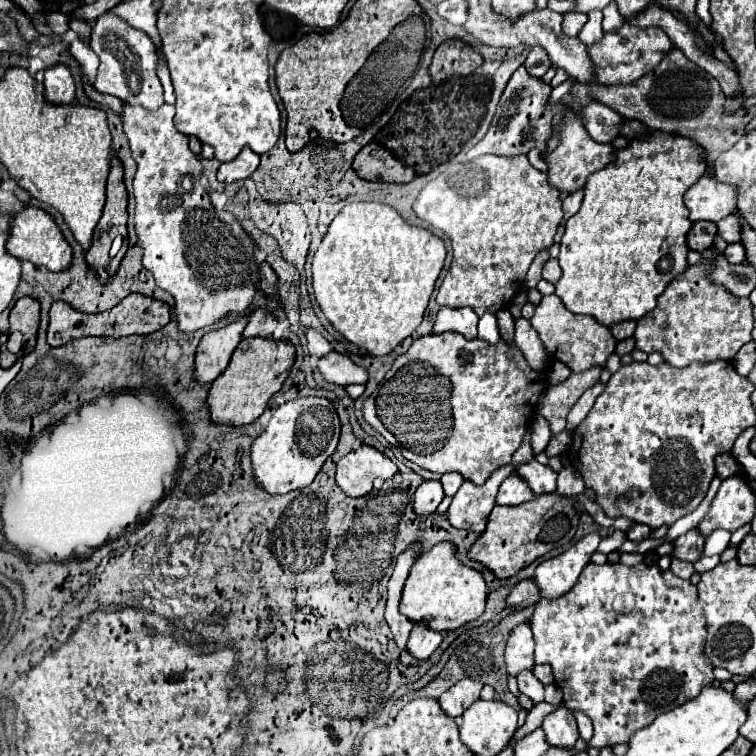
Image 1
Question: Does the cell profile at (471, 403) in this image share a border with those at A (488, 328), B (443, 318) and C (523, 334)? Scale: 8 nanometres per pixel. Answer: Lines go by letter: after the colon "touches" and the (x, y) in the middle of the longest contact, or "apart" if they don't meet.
A: touches (487, 341)
B: touches (455, 332)
C: touches (527, 359)

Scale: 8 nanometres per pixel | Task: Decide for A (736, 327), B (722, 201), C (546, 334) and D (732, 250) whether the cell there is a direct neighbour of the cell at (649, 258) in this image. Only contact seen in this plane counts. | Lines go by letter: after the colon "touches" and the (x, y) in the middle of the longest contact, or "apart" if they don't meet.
A: touches (663, 291)
B: touches (683, 197)
C: touches (579, 314)
D: apart

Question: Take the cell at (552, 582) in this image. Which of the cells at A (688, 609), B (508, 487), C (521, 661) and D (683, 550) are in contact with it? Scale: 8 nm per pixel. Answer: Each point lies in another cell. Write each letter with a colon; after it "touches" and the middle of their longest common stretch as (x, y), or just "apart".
A: touches (568, 590)
B: apart
C: apart
D: apart

